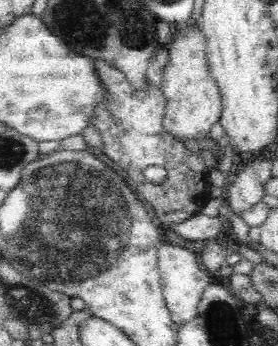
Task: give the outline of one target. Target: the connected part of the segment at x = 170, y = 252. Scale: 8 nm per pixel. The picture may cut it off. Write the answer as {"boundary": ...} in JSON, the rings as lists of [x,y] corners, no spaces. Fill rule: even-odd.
{"boundary":[[[162,243],[158,248],[158,268],[161,273],[160,282],[164,300],[174,325],[177,327],[181,323],[187,323],[188,320],[195,319],[204,287],[209,284],[209,277],[207,277],[205,270],[199,269],[195,255],[185,247]]]}

